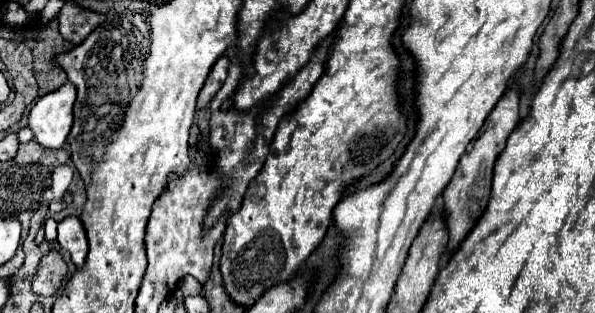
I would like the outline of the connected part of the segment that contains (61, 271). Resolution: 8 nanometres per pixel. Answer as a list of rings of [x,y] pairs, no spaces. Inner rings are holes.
[[[49,250],[39,266],[37,266],[37,272],[31,280],[31,290],[39,296],[55,296],[61,288],[61,282],[67,274],[67,264],[65,260],[59,256],[57,250]]]

